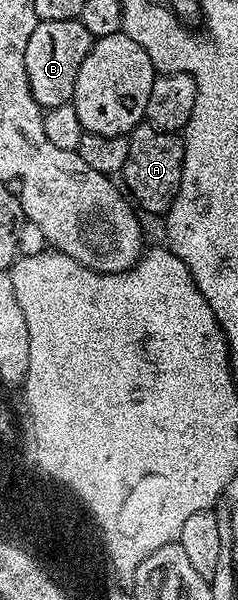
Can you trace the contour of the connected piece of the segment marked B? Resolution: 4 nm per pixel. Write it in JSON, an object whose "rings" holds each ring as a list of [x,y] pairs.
{"rings":[[[78,18],[72,21],[44,21],[32,29],[32,37],[28,37],[28,49],[24,49],[24,65],[28,73],[28,85],[32,89],[32,97],[38,106],[45,109],[71,102],[76,89],[76,73],[80,73],[80,65],[84,65],[84,57],[88,57],[92,37],[88,29],[84,29]]]}

